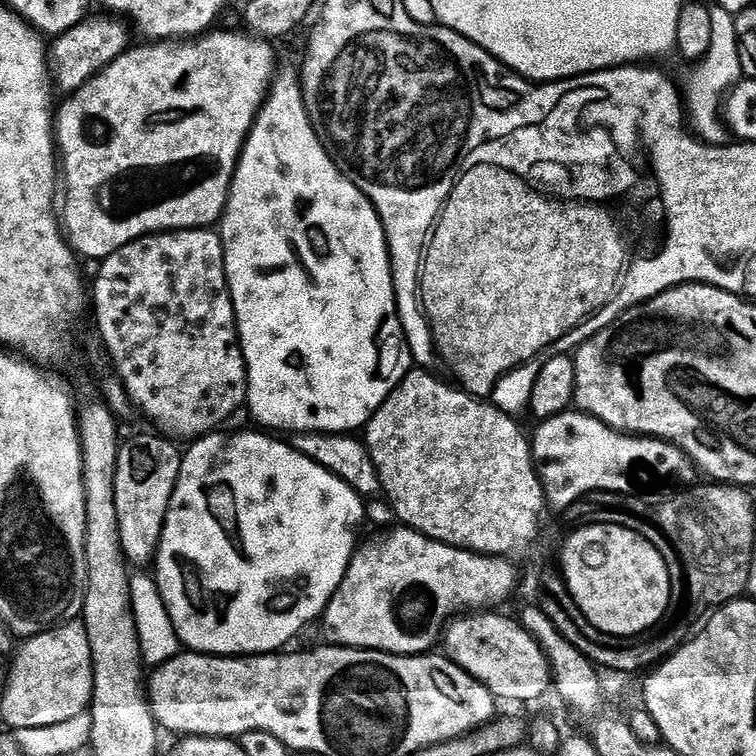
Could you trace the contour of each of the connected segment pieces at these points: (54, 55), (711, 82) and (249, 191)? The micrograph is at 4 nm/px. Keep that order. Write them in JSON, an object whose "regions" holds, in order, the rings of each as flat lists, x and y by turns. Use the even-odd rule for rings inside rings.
{"regions":[[[93,15,91,18,84,19,78,26,66,30,62,35,55,37,54,43,51,45,50,68,54,73,55,83,59,87,61,84,66,90,65,93,71,94,77,88,81,88,86,81,92,79,106,66,110,66,110,62,117,60,130,47,129,25,111,15,100,15,104,16,94,17,95,15]],[[716,10,712,12,713,38,709,50,702,60,695,65,692,72,692,87,686,90,686,116,690,128,706,144,719,145,720,128,722,132,722,101,733,84,742,79,740,71,740,55,736,41,736,22,728,12]],[[283,74,275,77,274,83,271,85,270,91,264,101,264,105,260,108,256,120,252,124,252,129,248,135,248,141,244,143,244,148,240,151,240,161,236,167,236,172,232,175,232,185,228,191,228,201,224,207,224,214,218,221,218,231,220,241,224,244,224,265,226,266,226,278,228,279,228,289,232,295,232,305,236,311,236,333,240,335,240,349,244,355,244,365,248,367,248,398,246,401,247,411,252,411,252,416,257,420,259,427,264,430,275,430,277,433,290,432,289,434,299,433,341,433,352,434,355,428,363,429,368,421,372,419,375,412,380,411,380,407,386,402,386,398,398,387,404,377,413,371,412,352,408,349,408,344,404,341,405,321,400,318,400,311,396,305,396,287,392,281,392,259,388,257,388,243,386,242,386,234,382,222,378,218,378,214,374,210,374,206,366,198,366,194,362,194,362,190,358,190,358,186,354,186,354,182,350,182,344,172,336,165,335,160,324,148,324,143,320,141,320,136,316,132,316,125,313,124,310,114,304,105,304,90,300,86,299,79,295,75,283,76]]]}

